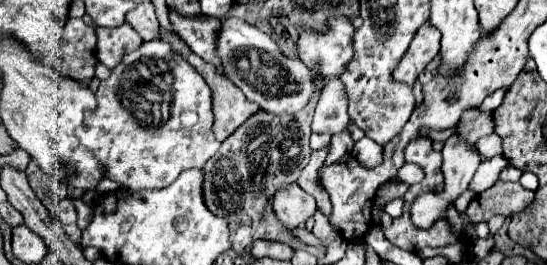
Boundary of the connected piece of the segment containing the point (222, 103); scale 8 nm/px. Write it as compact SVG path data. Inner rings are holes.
M162 32L162 38L160 40L164 40L164 42L172 42L172 46L174 46L174 50L184 58L184 60L188 60L200 74L202 74L202 78L206 80L206 84L210 86L210 90L212 90L212 98L214 98L214 114L216 114L216 122L214 122L214 136L216 136L216 140L218 142L224 142L230 134L234 134L236 132L236 128L238 126L242 126L248 118L252 118L258 110L260 110L260 106L256 106L254 102L250 102L250 100L246 100L246 96L242 94L242 90L238 88L238 86L234 86L228 78L224 78L224 76L220 76L220 74L216 74L216 68L212 66L212 64L208 64L208 62L204 62L200 56L196 56L196 54L192 54L192 50L188 48L188 44L182 40L182 38L178 38L176 34L168 34L168 32Z

